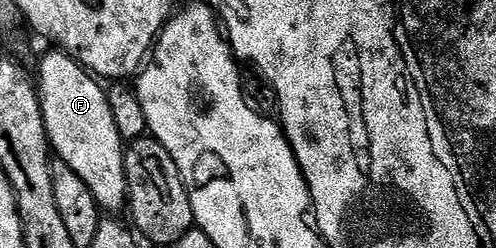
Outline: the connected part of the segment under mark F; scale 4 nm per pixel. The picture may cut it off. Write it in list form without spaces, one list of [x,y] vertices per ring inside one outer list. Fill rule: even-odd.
[[[50,49],[42,59],[36,73],[38,100],[42,103],[42,116],[46,132],[50,138],[53,154],[62,159],[72,169],[76,169],[80,181],[92,189],[92,197],[96,197],[99,208],[106,213],[118,213],[127,206],[126,174],[124,173],[124,140],[116,129],[116,121],[112,117],[110,102],[106,96],[107,88],[86,68],[81,67],[71,55],[61,49]]]

